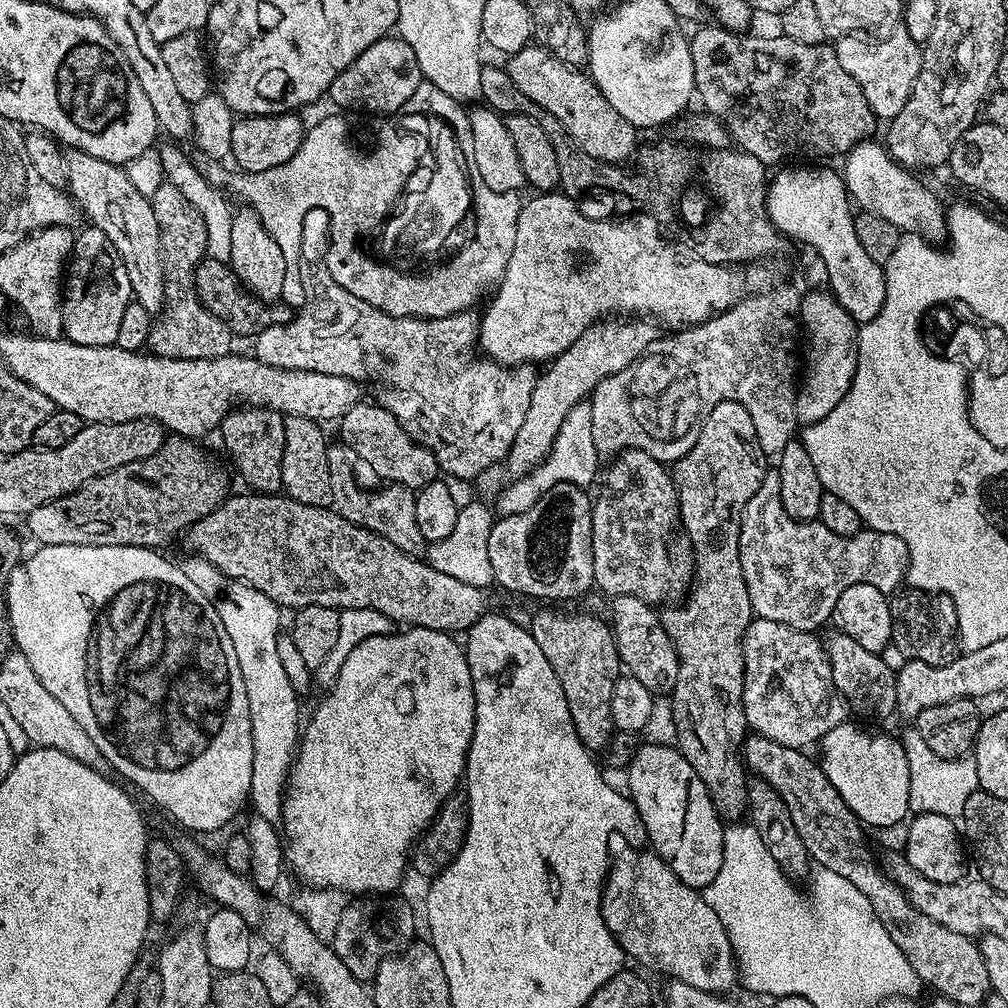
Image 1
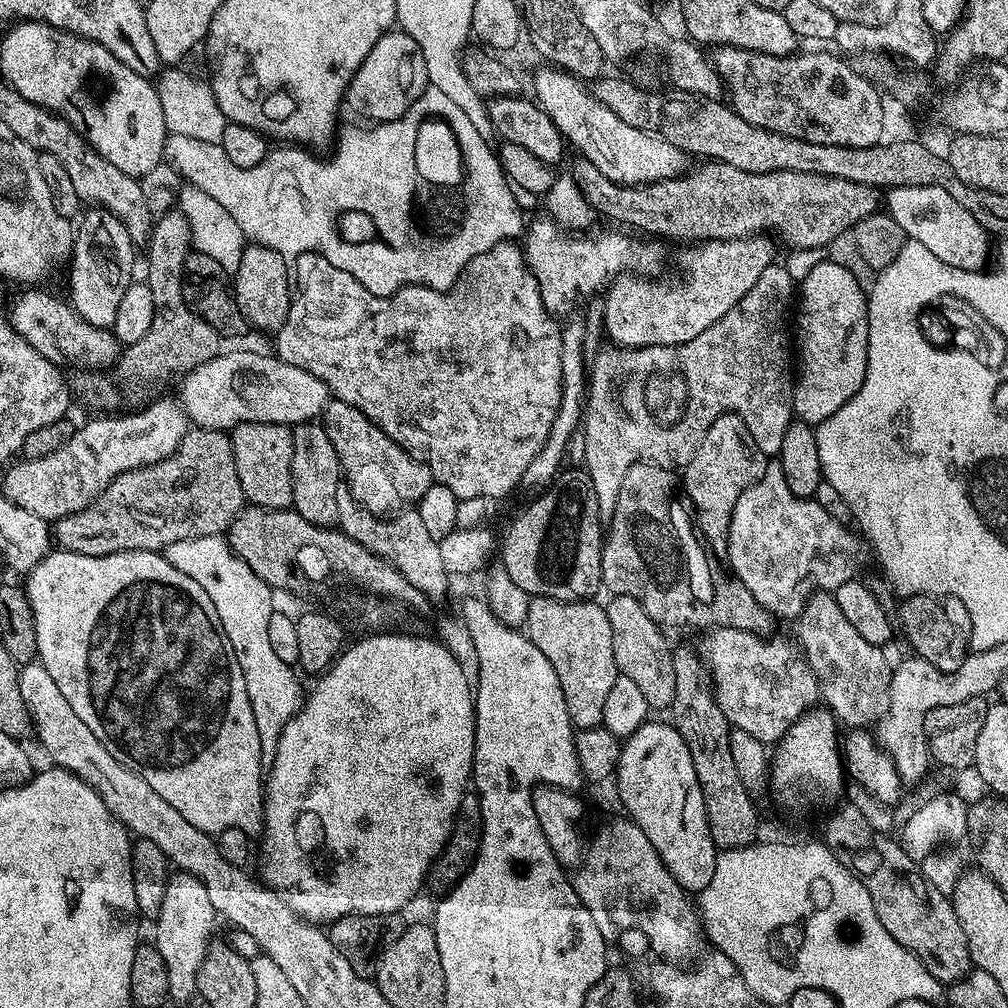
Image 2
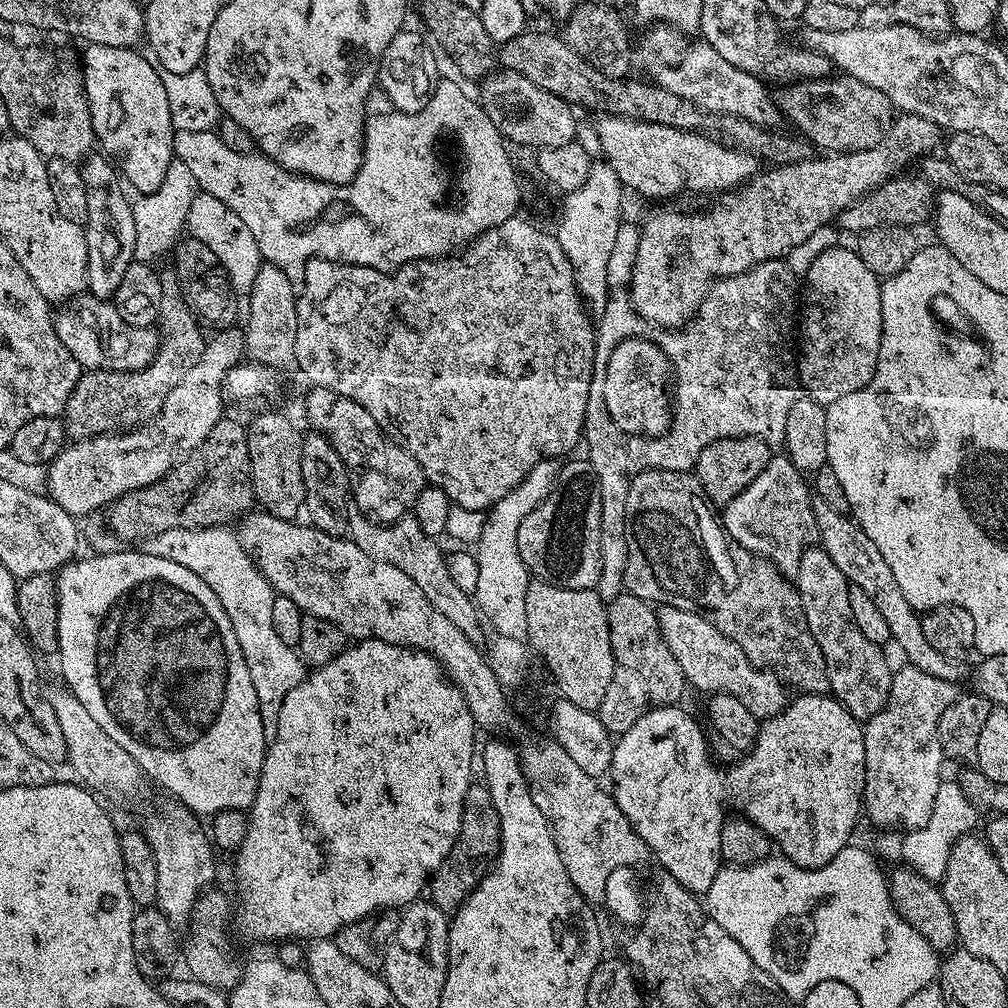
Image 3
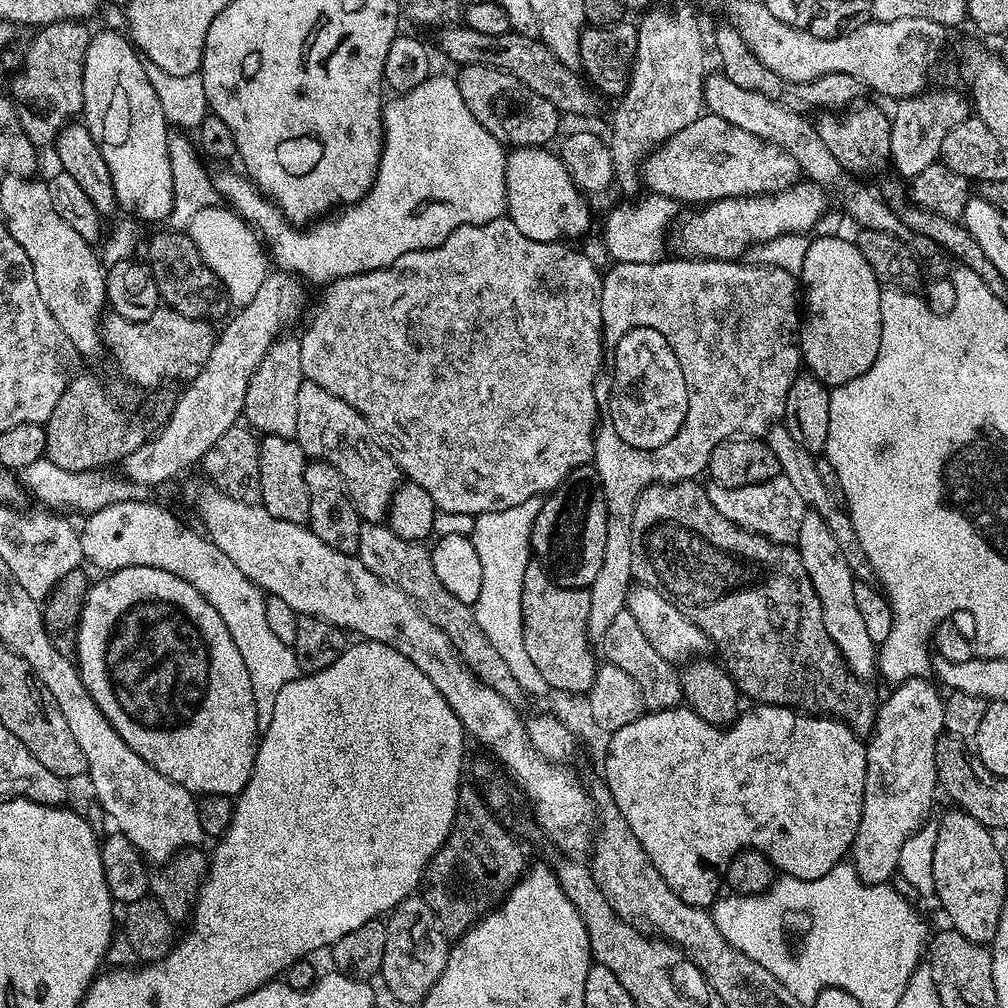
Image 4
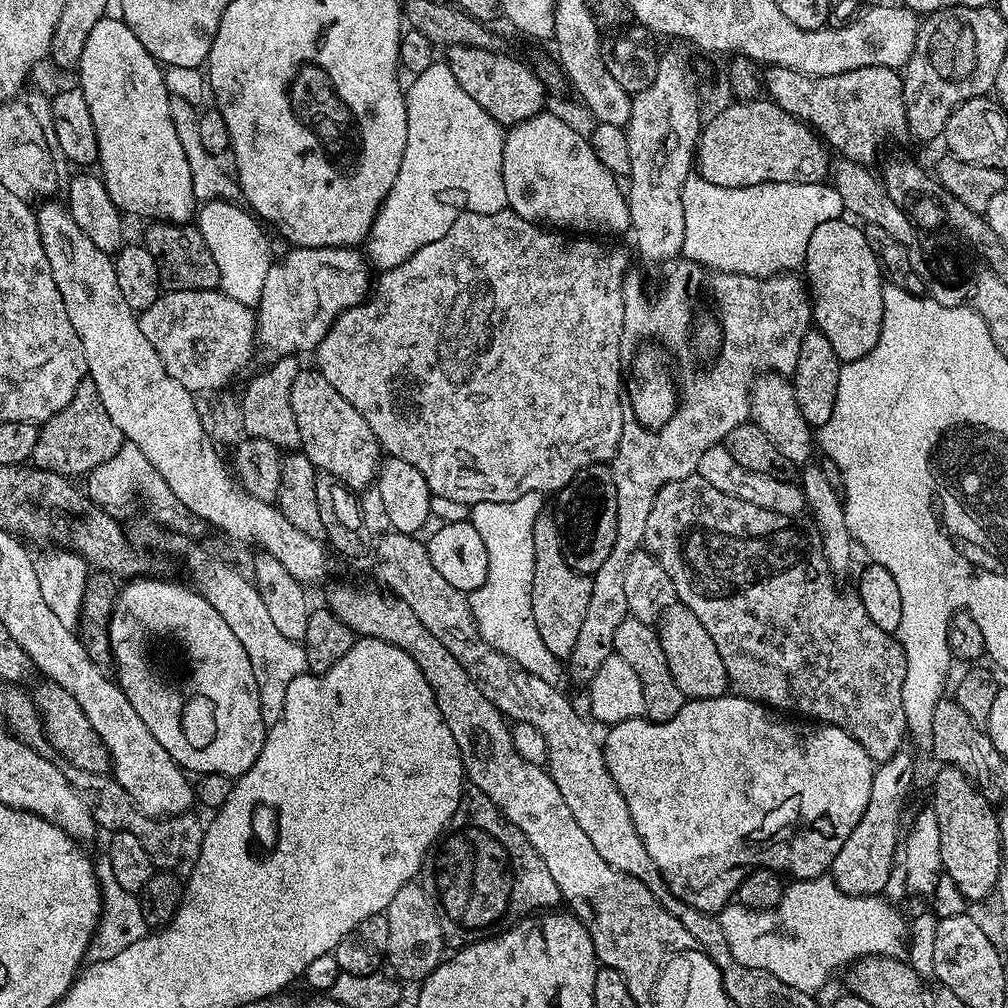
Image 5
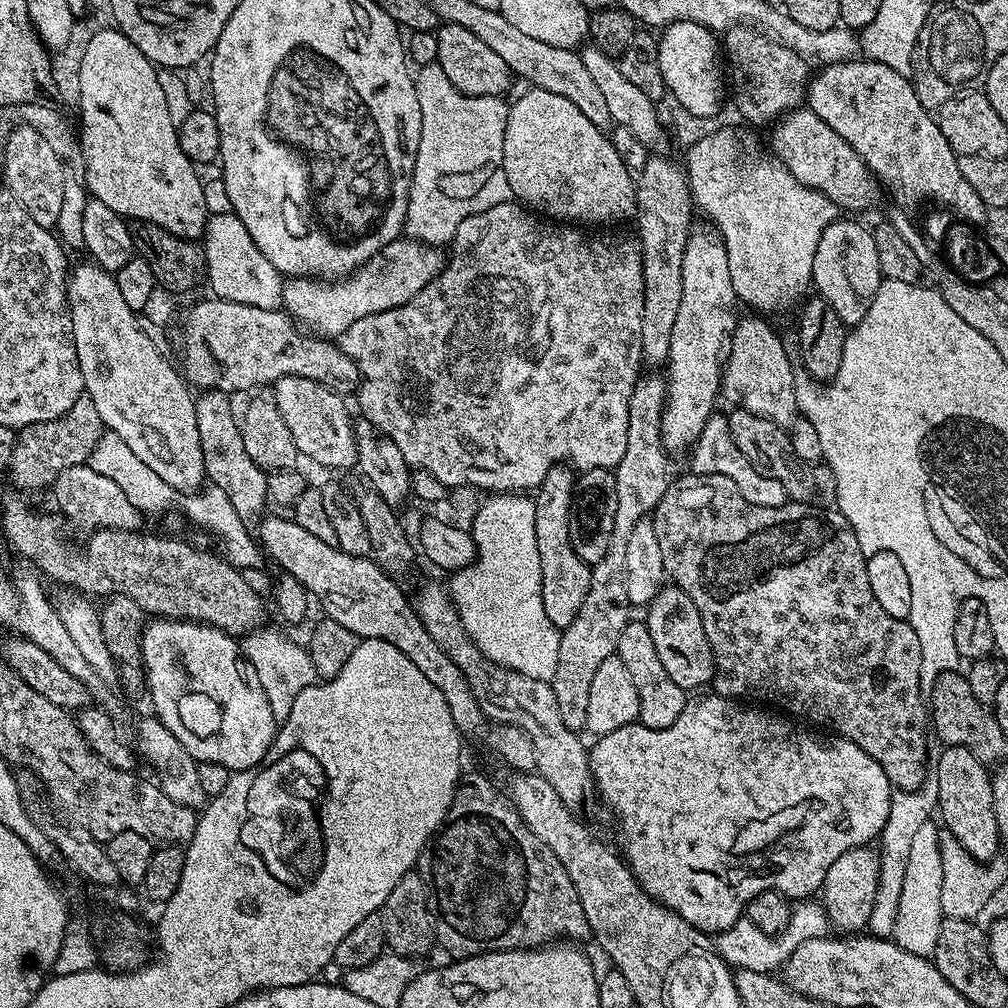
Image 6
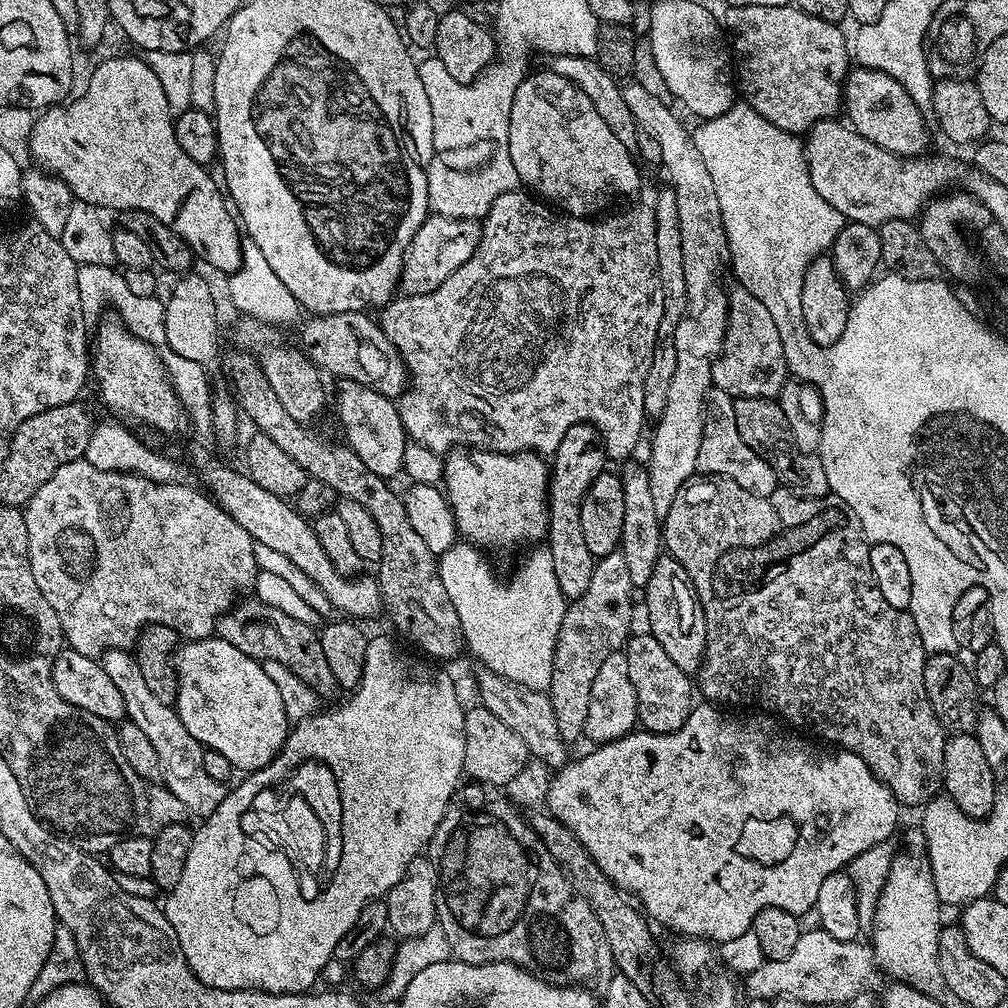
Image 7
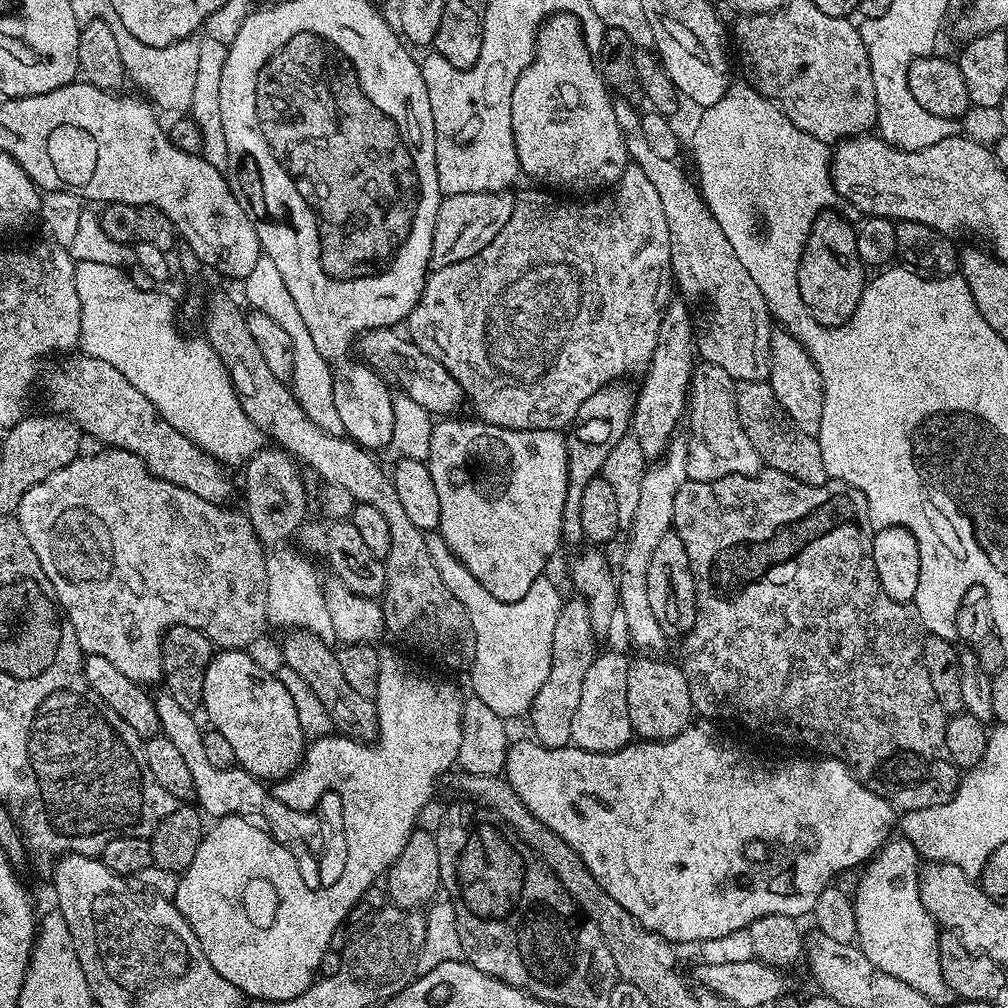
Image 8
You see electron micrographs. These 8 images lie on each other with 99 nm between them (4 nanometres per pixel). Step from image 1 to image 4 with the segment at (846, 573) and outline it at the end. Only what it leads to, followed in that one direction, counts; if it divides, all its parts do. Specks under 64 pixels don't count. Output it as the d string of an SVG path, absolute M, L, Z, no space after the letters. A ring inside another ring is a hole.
M781 474L773 476L771 480L758 480L735 486L712 482L707 485L707 489L710 502L714 502L714 510L730 518L740 528L760 532L778 544L792 544L797 539L806 505L802 494L794 490L794 482L790 482L790 478Z

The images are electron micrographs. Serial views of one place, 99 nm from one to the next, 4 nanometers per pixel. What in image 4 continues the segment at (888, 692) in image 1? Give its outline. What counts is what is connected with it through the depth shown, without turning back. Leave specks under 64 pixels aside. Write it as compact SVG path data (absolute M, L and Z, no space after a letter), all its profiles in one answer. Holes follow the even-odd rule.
M813 510L805 511L796 547L822 605L823 625L826 626L827 633L843 654L848 668L860 679L869 679L878 668L878 648L867 633L866 622L855 601L856 577L846 558L841 556L837 539L827 526L824 516Z

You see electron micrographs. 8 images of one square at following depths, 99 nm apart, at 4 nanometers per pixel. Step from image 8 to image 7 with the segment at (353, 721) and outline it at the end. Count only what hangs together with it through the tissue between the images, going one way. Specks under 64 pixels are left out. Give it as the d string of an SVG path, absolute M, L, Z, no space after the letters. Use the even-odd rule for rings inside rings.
M255 598L241 599L217 620L215 635L219 639L228 640L230 646L238 646L238 650L242 650L242 654L252 656L255 660L282 662L282 666L286 666L286 670L294 670L294 674L298 674L298 678L302 678L302 682L306 682L306 686L310 686L310 690L314 690L317 697L324 698L324 696L332 696L338 692L334 673L330 671L330 666L327 665L326 658L322 655L319 631L311 624L298 622L298 618L290 618L290 614L282 614L282 610L278 610L278 606L270 606Z

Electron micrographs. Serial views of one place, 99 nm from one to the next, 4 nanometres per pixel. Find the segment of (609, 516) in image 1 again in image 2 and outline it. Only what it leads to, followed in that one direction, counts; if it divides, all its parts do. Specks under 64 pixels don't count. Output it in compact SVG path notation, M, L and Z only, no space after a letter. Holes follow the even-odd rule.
M641 462L626 470L618 502L610 514L612 525L609 528L607 525L606 528L602 550L601 585L605 589L609 588L612 596L634 598L644 606L646 614L650 614L650 618L661 626L669 624L670 627L676 628L679 624L686 623L688 612L692 612L698 623L708 624L707 626L741 628L743 632L757 634L771 633L774 623L772 613L766 611L749 592L741 591L740 596L720 596L716 600L716 580L712 577L712 564L708 561L709 549L702 543L694 527L693 513L678 491L677 473L675 476L672 472L675 471L671 467L651 462Z

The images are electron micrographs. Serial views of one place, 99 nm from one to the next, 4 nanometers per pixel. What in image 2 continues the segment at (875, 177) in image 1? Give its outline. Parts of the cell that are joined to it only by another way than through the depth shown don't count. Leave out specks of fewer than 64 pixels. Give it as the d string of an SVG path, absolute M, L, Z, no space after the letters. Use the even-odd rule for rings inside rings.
M898 186L886 192L887 215L902 226L911 243L926 246L934 258L967 272L983 269L988 260L990 233L965 210L958 206L942 186Z

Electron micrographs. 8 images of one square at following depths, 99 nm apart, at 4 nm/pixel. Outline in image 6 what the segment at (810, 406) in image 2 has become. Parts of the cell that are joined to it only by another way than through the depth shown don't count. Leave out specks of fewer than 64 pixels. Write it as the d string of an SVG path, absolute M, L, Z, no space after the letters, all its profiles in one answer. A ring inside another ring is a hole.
M837 218L832 224L826 226L818 241L818 248L814 253L813 274L811 287L817 288L819 299L832 307L832 312L845 326L855 326L866 318L866 310L870 310L870 302L874 294L878 294L878 286L882 279L878 266L878 246L874 246L874 238L869 229L864 229L856 218Z

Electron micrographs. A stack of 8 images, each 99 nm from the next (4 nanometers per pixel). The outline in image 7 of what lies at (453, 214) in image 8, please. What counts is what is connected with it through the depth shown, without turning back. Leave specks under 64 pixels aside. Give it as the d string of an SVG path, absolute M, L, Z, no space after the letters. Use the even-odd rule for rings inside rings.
M430 214L418 226L418 234L410 242L404 255L404 265L400 271L399 291L406 296L430 294L458 270L474 254L480 241L481 225L472 218L457 218Z

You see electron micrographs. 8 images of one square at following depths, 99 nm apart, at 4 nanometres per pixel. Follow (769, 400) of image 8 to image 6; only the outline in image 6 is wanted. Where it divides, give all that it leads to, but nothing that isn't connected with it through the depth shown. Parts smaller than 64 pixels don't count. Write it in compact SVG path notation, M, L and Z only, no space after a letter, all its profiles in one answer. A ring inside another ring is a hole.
M733 407L731 411L727 413L727 418L734 446L738 446L742 454L746 454L746 458L760 471L761 476L769 476L774 478L774 482L782 482L789 501L797 504L817 504L820 508L827 508L835 501L836 497L832 494L832 471L826 466L817 467L813 471L809 465L803 464L798 454L794 454L792 437L785 429L772 420L750 414L750 410L745 408ZM812 472L816 472L816 476Z

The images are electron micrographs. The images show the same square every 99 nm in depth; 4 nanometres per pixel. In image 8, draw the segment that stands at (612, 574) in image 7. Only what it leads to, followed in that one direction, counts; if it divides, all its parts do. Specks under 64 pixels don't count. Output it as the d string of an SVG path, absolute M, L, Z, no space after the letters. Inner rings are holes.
M583 598L575 599L565 599L560 605L558 622L554 622L550 675L546 677L546 682L542 682L542 690L534 694L530 709L531 735L543 748L566 748L572 744L574 714L578 711L579 700L582 699L582 682L586 679L586 670L590 670L590 662L594 662L598 655L598 633L592 625L588 603Z

